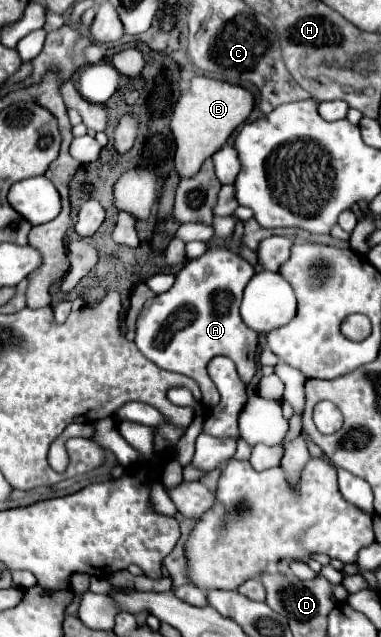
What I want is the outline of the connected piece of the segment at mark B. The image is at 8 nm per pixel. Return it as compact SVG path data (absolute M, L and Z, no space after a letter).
M194 77L190 89L178 99L174 115L172 115L172 133L176 139L176 171L180 177L196 175L202 163L212 157L222 145L226 145L228 137L240 127L254 109L254 95L252 91L232 85L218 79L208 77Z

